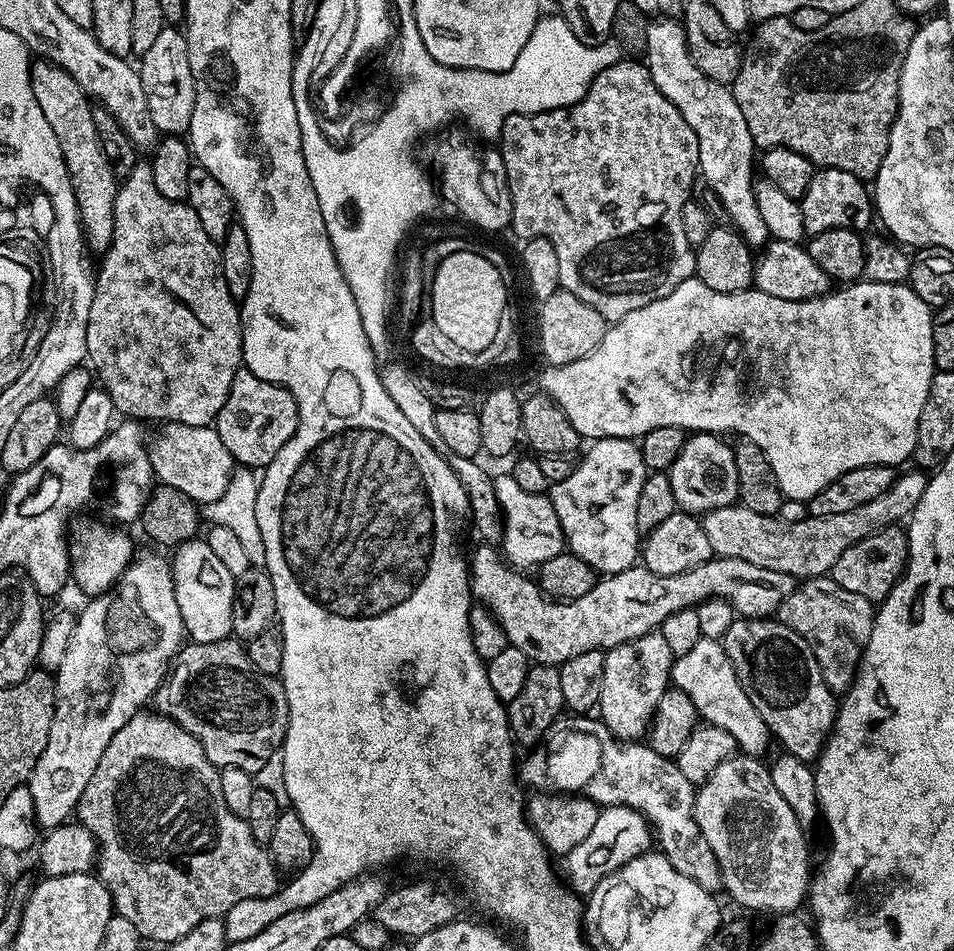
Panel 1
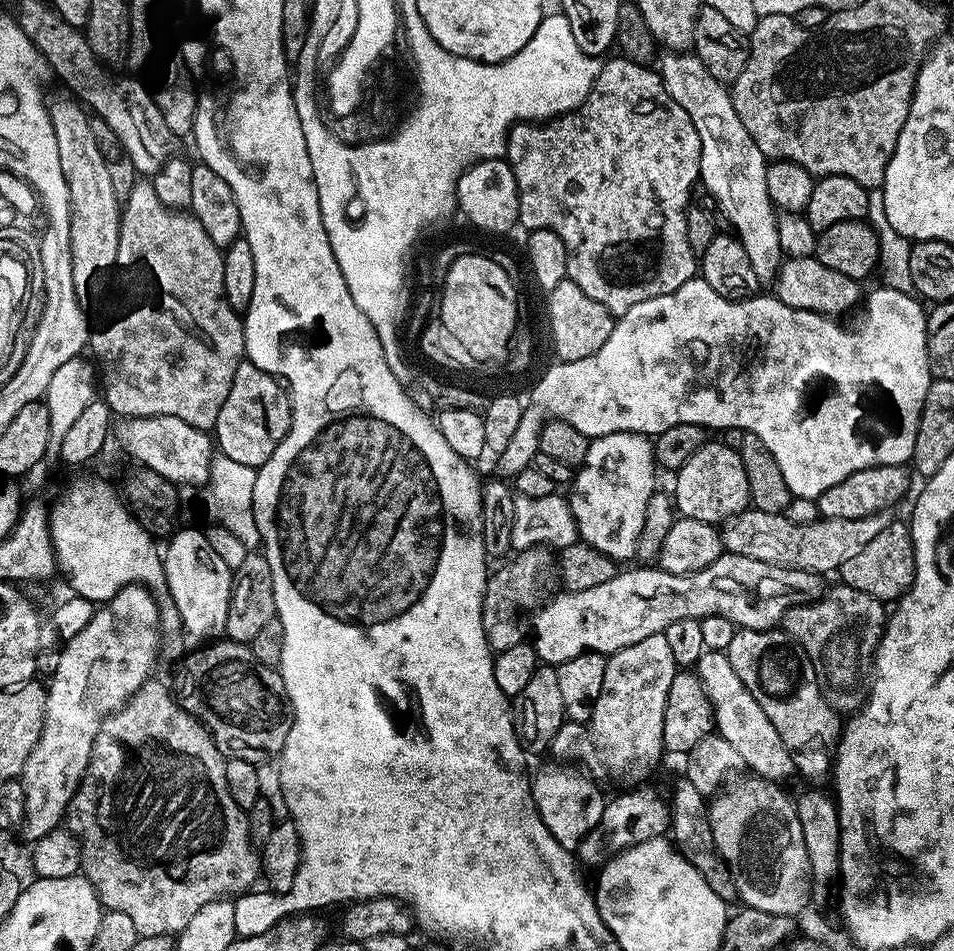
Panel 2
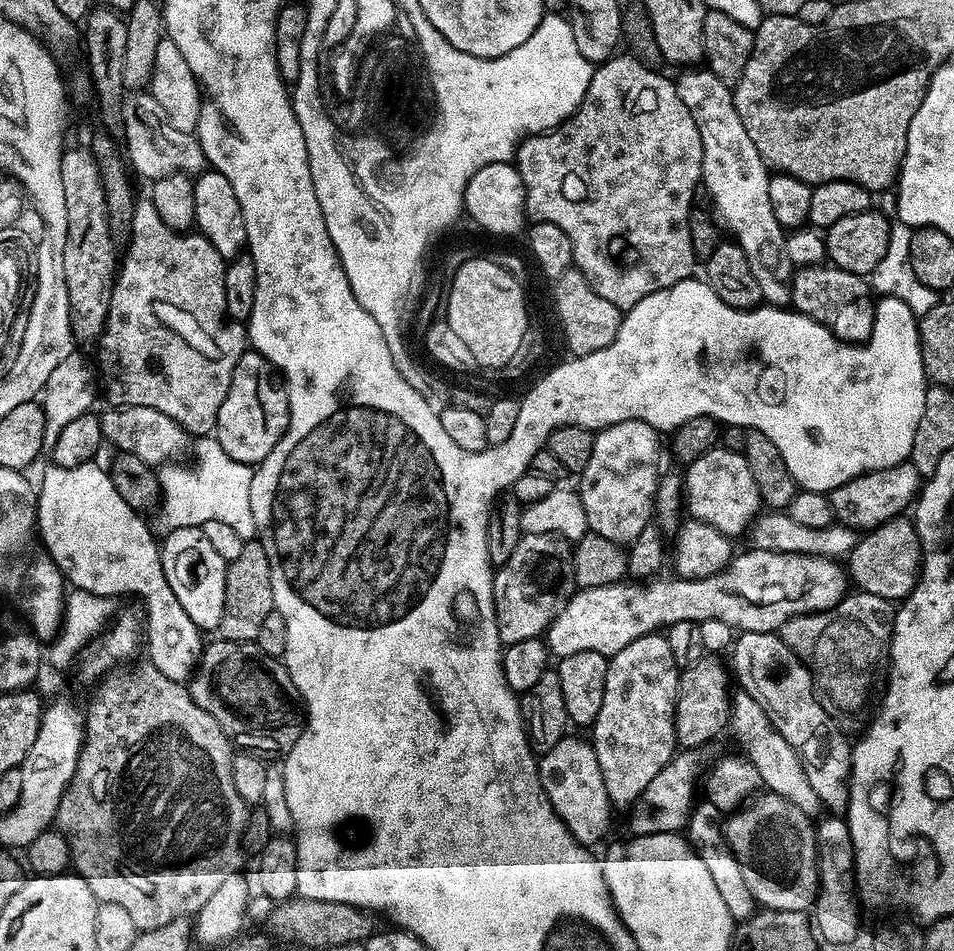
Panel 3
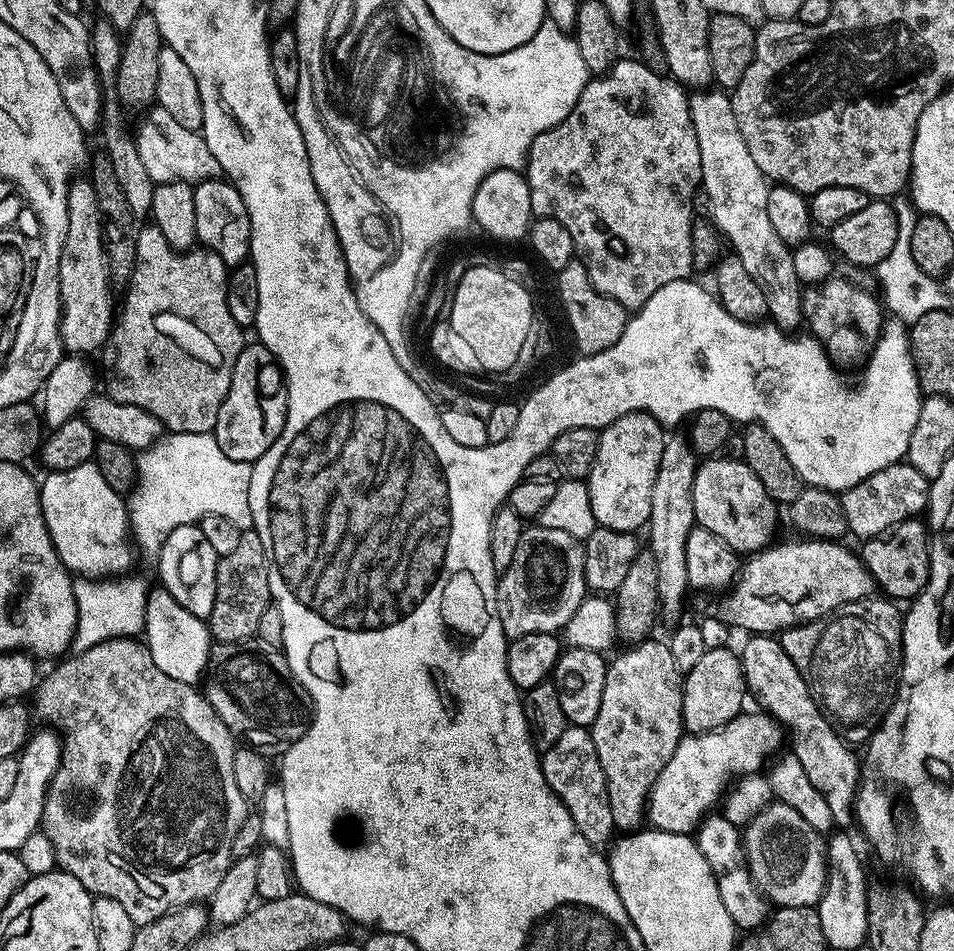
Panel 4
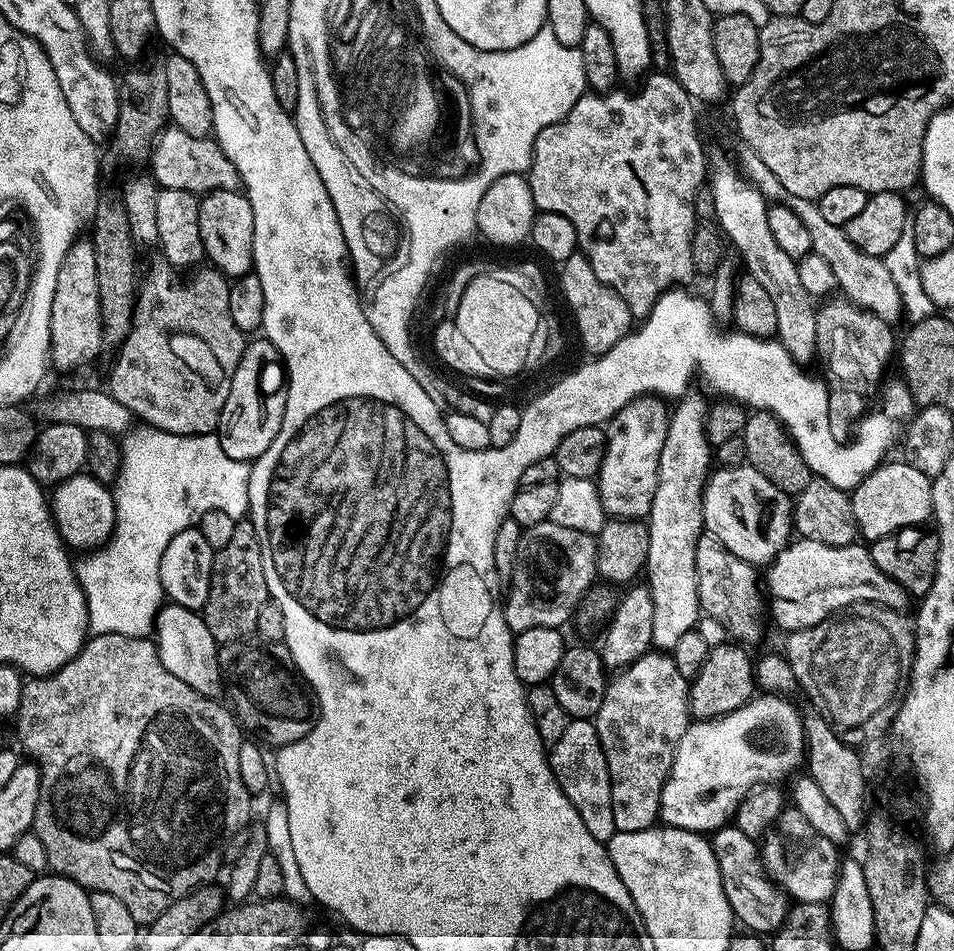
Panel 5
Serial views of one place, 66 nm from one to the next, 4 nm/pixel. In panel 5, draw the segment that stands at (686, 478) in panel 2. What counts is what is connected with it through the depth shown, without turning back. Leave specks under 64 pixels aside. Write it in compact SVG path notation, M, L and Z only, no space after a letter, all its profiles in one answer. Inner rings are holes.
M751 466L717 467L704 482L702 510L707 535L718 538L730 554L753 566L771 564L793 539L792 505L789 493Z

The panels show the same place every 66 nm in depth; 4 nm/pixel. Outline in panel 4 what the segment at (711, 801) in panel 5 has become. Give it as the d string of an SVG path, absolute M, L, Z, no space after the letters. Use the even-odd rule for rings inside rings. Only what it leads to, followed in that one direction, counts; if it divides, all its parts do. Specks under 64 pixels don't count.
M755 711L734 717L715 732L680 737L674 754L670 754L670 762L662 766L662 774L658 774L648 795L646 820L655 831L683 836L695 833L701 820L721 803L734 778L759 773L769 763L768 755L781 751L781 725L767 712Z

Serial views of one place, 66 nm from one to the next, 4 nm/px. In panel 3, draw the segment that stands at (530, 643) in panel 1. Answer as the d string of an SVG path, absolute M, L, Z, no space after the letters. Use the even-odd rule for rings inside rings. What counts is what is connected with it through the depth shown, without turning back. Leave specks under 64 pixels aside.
M749 547L747 551L737 551L722 571L710 574L706 578L652 578L647 583L621 582L573 591L566 606L562 606L562 610L548 627L546 643L549 653L553 657L563 658L570 654L582 654L582 650L594 650L611 658L618 654L618 650L622 650L622 646L630 646L634 638L642 638L650 632L667 629L668 625L674 622L694 622L704 626L707 625L707 620L717 620L718 623L725 624L728 628L736 628L735 630L740 632L776 632L782 626L782 622L794 616L827 612L835 604L839 604L849 591L850 577L839 559L831 556L771 552L754 547Z

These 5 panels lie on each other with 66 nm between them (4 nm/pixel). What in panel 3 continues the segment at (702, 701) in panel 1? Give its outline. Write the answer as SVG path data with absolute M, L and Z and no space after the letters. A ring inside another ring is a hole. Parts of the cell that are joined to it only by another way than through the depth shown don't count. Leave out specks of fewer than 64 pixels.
M742 690L733 691L730 696L730 732L748 743L746 758L752 763L754 770L758 770L760 783L767 791L786 798L790 806L798 806L798 810L802 810L802 814L810 818L821 815L822 805L817 792L806 779L806 770L802 770L802 758L794 750L794 746L790 746L790 742L786 742L786 738L782 738L782 734L778 734L778 730L773 728L762 706L758 706L758 702L754 702L754 698Z

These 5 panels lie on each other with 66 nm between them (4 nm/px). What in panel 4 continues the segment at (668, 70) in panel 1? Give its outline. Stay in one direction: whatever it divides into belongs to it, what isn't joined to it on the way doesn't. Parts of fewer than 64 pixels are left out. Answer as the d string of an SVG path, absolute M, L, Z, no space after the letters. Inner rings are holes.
M696 90L688 97L688 109L692 125L698 138L698 150L702 154L702 192L708 195L708 208L712 211L710 220L719 229L721 237L725 241L732 243L731 251L746 266L750 278L758 282L758 287L762 289L762 294L766 298L768 316L771 323L778 328L785 330L796 330L801 327L804 319L802 310L802 298L804 297L802 285L798 274L794 274L794 258L792 248L778 238L773 224L770 222L770 214L766 214L766 198L768 197L769 181L758 170L758 162L750 158L750 150L746 150L746 138L742 138L742 130L738 130L738 122L734 118L732 101L729 93L724 90Z

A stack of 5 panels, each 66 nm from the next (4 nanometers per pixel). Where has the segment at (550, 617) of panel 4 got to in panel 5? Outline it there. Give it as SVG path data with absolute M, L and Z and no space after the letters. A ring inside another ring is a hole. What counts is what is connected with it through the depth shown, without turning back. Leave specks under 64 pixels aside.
M545 522L523 529L512 568L512 585L506 588L502 607L508 628L513 632L534 630L534 626L560 628L581 607L586 593L597 579L596 536Z

